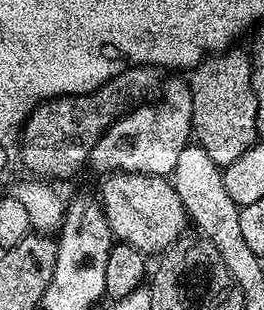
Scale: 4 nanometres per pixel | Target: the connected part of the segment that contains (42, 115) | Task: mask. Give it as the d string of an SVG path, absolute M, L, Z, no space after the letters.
M138 66L122 70L122 74L110 78L110 82L106 82L96 92L44 100L28 115L28 121L24 123L22 143L18 148L19 159L20 156L24 159L24 164L32 171L29 173L33 177L48 182L66 180L83 164L89 163L94 146L106 128L124 113L145 103L146 98L159 93L161 88L162 76L157 69Z

